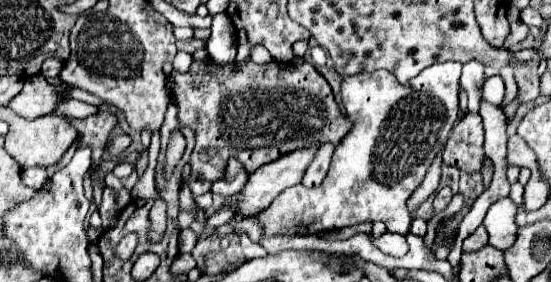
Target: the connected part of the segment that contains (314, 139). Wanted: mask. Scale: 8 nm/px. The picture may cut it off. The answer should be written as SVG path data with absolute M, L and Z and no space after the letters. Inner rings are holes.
M232 61L222 67L222 79L216 77L216 67L208 69L208 79L198 77L202 75L198 69L196 73L192 69L186 73L178 73L174 69L166 73L166 83L170 83L170 97L178 107L178 119L182 125L188 125L196 133L196 147L190 159L194 179L222 179L228 157L240 157L246 173L254 173L258 167L262 167L262 163L270 163L294 149L306 149L306 145L322 143L338 145L352 129L352 123L340 113L330 85L308 61L300 65L280 61L268 61L264 65L256 65L254 61Z

